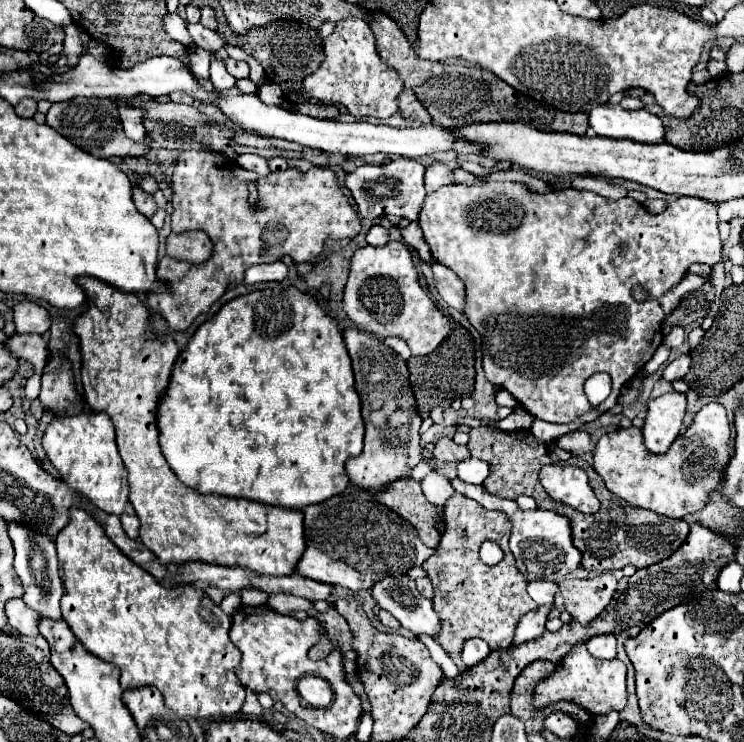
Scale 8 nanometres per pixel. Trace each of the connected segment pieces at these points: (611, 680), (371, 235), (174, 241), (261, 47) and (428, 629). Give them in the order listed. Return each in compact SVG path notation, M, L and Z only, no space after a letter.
M584 643L572 647L572 651L564 657L562 663L556 665L556 671L536 687L536 707L546 707L558 699L570 699L590 711L592 715L604 715L610 709L622 711L626 705L626 665L620 659L602 661L588 653Z
M374 225L374 227L368 231L366 241L368 241L370 245L386 245L386 243L390 241L390 237L388 237L388 229L384 229L382 225Z
M186 231L180 235L168 235L166 255L178 261L204 263L212 255L212 241L204 231Z
M216 7L216 19L218 19L216 33L226 43L242 47L248 55L252 55L256 61L260 61L266 71L266 79L274 81L282 87L282 93L288 103L308 103L310 101L310 97L302 89L302 79L304 79L304 75L310 75L312 71L316 71L316 67L324 59L322 39L320 39L318 29L312 29L312 27L296 23L296 21L274 21L264 27L256 27L256 29L248 31L246 35L236 35L226 25L226 17L220 7Z
M406 575L382 579L380 583L376 583L376 587L372 587L372 597L382 609L390 611L400 621L400 625L412 631L416 637L428 635L436 639L436 635L440 633L442 621L436 615L432 601L420 595L414 581Z

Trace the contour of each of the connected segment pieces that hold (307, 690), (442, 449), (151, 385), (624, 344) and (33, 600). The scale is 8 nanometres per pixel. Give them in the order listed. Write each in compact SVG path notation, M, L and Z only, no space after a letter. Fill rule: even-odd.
M302 677L298 681L298 693L312 705L312 707L328 707L334 699L333 691L328 681L322 677Z
M442 437L434 447L434 457L438 461L462 461L462 459L470 457L470 451L468 451L468 447L456 445L450 437Z
M80 279L84 291L88 291L88 311L76 321L74 331L82 345L82 385L84 397L92 411L110 415L116 429L116 443L120 457L128 469L130 503L140 519L140 539L156 553L162 565L186 565L186 563L212 563L222 567L244 567L256 575L292 575L298 559L306 551L304 541L304 513L280 511L280 507L260 507L260 503L248 503L246 499L202 497L192 489L186 489L166 463L158 445L158 405L168 389L172 367L180 355L178 345L170 335L154 335L148 331L148 309L134 293L124 293L100 279Z
M514 181L476 183L476 185L456 185L454 183L454 185L446 185L446 187L438 189L432 195L426 195L418 223L424 233L426 243L430 245L434 261L450 267L462 279L462 283L466 287L468 305L466 305L464 315L468 317L468 321L476 327L476 331L482 337L486 379L490 383L506 389L508 393L512 393L514 399L518 403L522 403L530 415L550 421L550 423L560 423L560 425L568 425L592 409L592 405L588 403L586 393L584 393L584 381L598 371L606 371L612 377L612 393L596 409L600 413L608 413L618 405L618 395L620 395L622 385L628 383L630 379L634 379L634 375L652 359L654 351L662 345L662 329L660 327L662 327L664 313L662 313L658 299L684 279L690 265L694 265L694 263L716 265L720 261L720 251L722 251L722 241L718 235L718 221L716 221L716 205L710 201L698 199L698 197L678 197L676 201L670 201L662 213L652 215L632 197L622 197L622 199L612 201L612 199L600 197L596 193L578 191L572 187L550 191L550 193L532 193L524 183L514 183ZM636 285L644 287L644 291L648 293L648 299L642 303L638 303L632 297L632 289Z
M8 523L10 535L12 535L12 543L14 543L14 569L24 585L24 603L28 607L32 607L40 617L52 619L52 621L62 621L62 613L60 613L60 599L64 595L64 587L62 587L62 579L58 575L58 559L56 559L56 547L50 539L44 539L44 535L32 535L32 531L28 531L26 527L12 527L12 523Z

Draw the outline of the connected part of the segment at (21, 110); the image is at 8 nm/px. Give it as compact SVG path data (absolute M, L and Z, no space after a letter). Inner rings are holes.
M22 99L14 109L20 117L32 117L36 113L36 105L38 105L36 99Z

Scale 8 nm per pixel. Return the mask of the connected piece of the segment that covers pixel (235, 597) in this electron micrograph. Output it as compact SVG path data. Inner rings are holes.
M228 593L228 595L220 601L220 609L224 609L228 615L232 615L238 607L240 607L240 595L238 595L238 593Z

